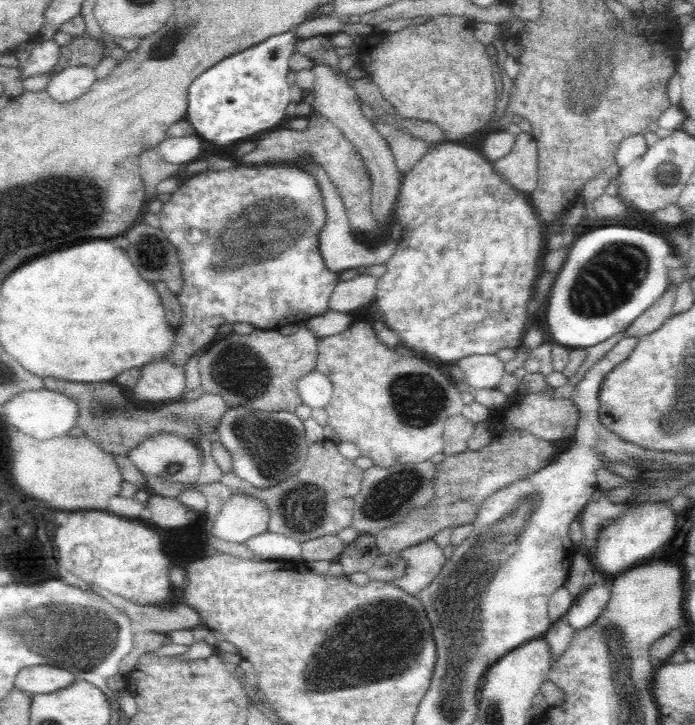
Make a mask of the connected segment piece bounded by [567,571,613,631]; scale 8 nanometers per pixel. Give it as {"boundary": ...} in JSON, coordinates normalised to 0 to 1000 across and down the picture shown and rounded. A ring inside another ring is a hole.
{"boundary":[[[855,790],[855,806],[827,823],[827,829],[817,840],[819,863],[826,870],[837,869],[849,863],[863,850],[869,837],[875,833],[882,794],[866,794],[866,790]]]}

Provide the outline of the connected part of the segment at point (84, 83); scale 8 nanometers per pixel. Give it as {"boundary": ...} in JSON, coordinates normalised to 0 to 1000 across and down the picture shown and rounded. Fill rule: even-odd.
{"boundary":[[[127,90],[92,94],[73,106],[65,123],[69,126],[69,131],[85,142],[109,138],[127,127],[140,112],[135,95]]]}

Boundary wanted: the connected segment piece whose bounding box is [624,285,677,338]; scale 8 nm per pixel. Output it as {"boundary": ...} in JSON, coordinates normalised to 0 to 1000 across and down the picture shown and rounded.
{"boundary":[[[960,393],[954,404],[944,412],[944,417],[898,455],[898,465],[921,466],[950,452],[950,448],[967,434],[973,403],[973,393]]]}

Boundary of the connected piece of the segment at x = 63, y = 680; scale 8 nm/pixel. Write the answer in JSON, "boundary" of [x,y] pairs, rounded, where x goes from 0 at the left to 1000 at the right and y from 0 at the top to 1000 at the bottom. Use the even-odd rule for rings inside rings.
{"boundary":[[[53,917],[26,927],[22,949],[40,956],[43,960],[71,957],[96,949],[104,941],[109,941],[106,935],[104,928],[89,924],[89,921]]]}

